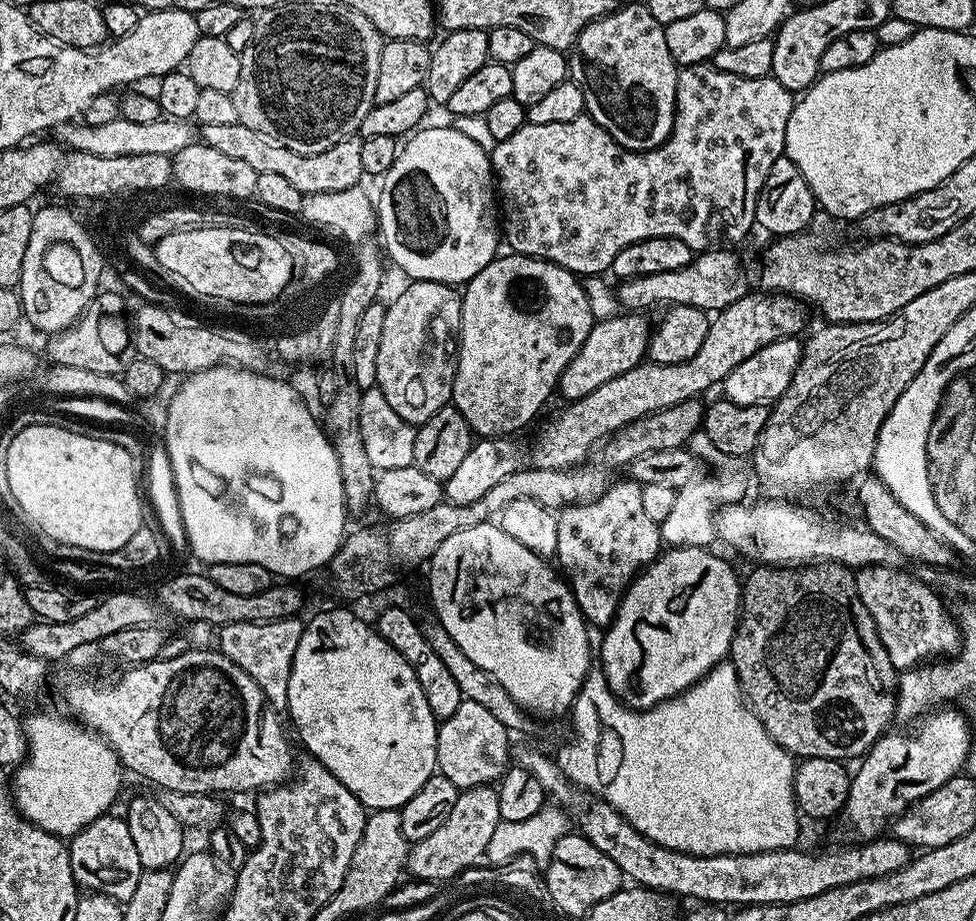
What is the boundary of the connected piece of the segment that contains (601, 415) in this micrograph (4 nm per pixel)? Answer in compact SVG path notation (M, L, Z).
M749 294L715 313L708 325L706 342L702 342L702 350L698 350L694 358L681 364L639 364L637 368L626 370L626 374L618 374L618 378L610 378L610 382L602 382L598 390L582 399L571 401L561 416L554 417L541 430L532 452L530 448L531 463L538 468L565 470L583 465L592 447L595 449L626 426L687 400L703 397L707 388L715 384L717 387L739 364L746 362L746 358L758 354L762 346L770 346L770 342L784 340L787 336L799 337L804 328L805 305L787 294L763 295Z

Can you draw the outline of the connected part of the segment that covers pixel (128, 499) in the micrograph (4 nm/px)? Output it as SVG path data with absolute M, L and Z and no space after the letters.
M42 424L26 426L25 429L15 434L13 441L10 442L9 450L6 452L6 468L2 471L2 476L8 479L6 480L6 486L10 490L12 498L17 500L18 504L22 506L22 509L28 515L31 523L43 535L49 536L53 542L63 546L65 549L81 548L86 554L92 554L92 552L93 554L99 554L110 550L118 550L118 546L125 544L145 523L144 510L146 512L146 504L142 499L141 481L140 484L136 481L136 468L138 468L137 461L133 460L131 454L123 449L122 446L115 445L114 442L88 438L81 434L72 434L69 430L60 429L58 425Z

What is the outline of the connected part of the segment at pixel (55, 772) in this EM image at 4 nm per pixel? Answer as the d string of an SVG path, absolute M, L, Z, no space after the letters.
M36 712L29 720L23 721L24 735L28 738L26 762L15 769L10 780L12 798L16 808L27 820L34 822L42 830L61 838L77 836L90 822L109 811L120 792L120 756L108 741L98 732L64 716L52 712Z

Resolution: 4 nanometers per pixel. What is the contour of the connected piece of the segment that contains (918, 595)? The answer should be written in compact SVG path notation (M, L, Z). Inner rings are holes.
M867 564L865 568L856 572L858 594L862 598L862 606L870 610L870 618L874 618L874 626L882 638L882 646L886 646L886 654L890 654L890 662L897 670L907 670L931 661L939 652L951 653L959 645L960 630L957 621L944 609L939 600L937 589L933 585L925 584L915 575L907 576L899 572L899 567L891 564Z

